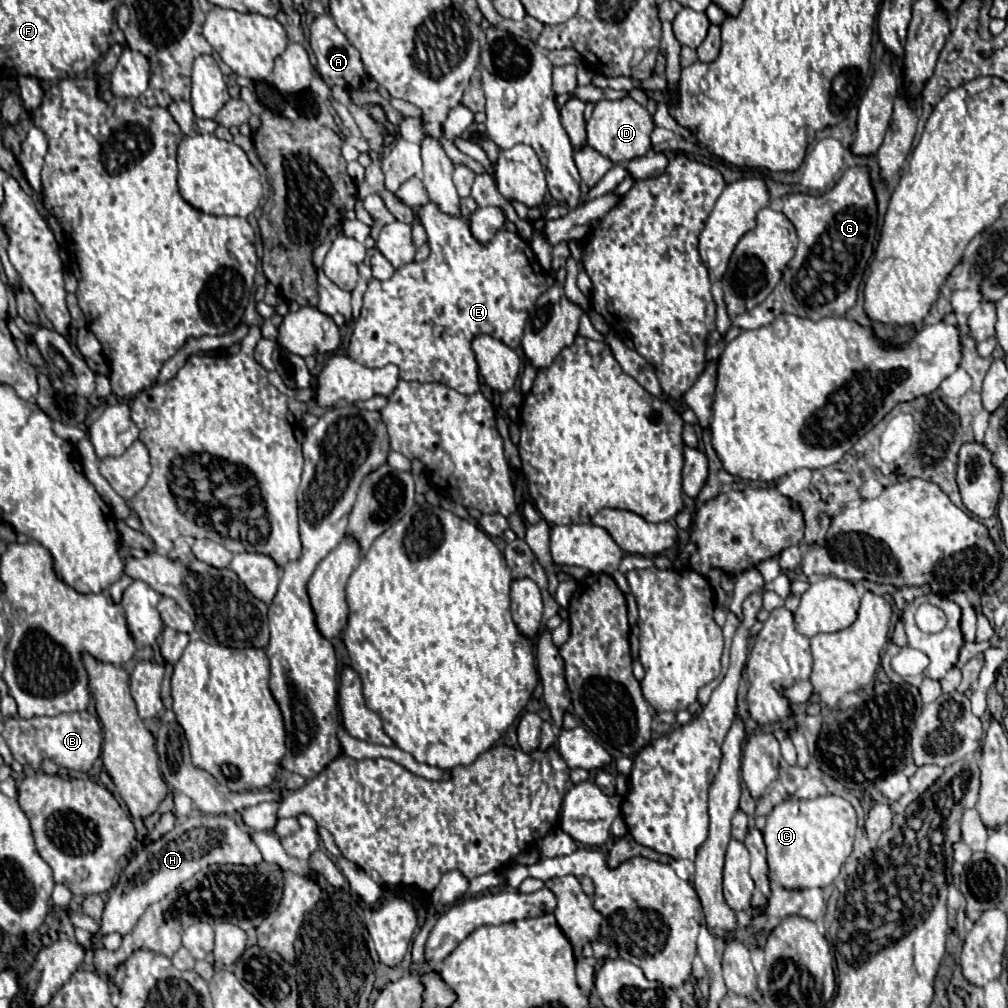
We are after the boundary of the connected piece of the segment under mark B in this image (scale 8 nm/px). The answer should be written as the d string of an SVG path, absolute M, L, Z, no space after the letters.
M70 712L60 716L42 716L42 718L8 718L4 722L4 740L10 746L14 760L22 766L30 766L34 770L42 768L42 762L48 758L56 762L60 768L70 772L88 772L94 760L100 756L102 748L102 728L96 716L90 712Z

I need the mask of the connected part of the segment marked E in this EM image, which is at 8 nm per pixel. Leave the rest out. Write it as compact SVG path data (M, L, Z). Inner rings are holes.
M428 202L420 206L418 218L428 234L430 256L424 262L410 262L394 272L386 282L370 280L364 294L364 308L354 326L348 356L362 366L382 368L386 364L396 364L400 368L402 380L416 382L440 382L460 394L474 394L478 384L478 364L470 348L472 336L490 334L502 340L510 348L520 346L524 324L528 318L526 310L532 310L536 298L546 292L546 272L540 268L536 256L530 250L530 244L524 242L518 234L500 230L490 244L478 244L468 228L468 222L440 212L436 204ZM432 326L444 326L444 332L438 340L432 336Z

